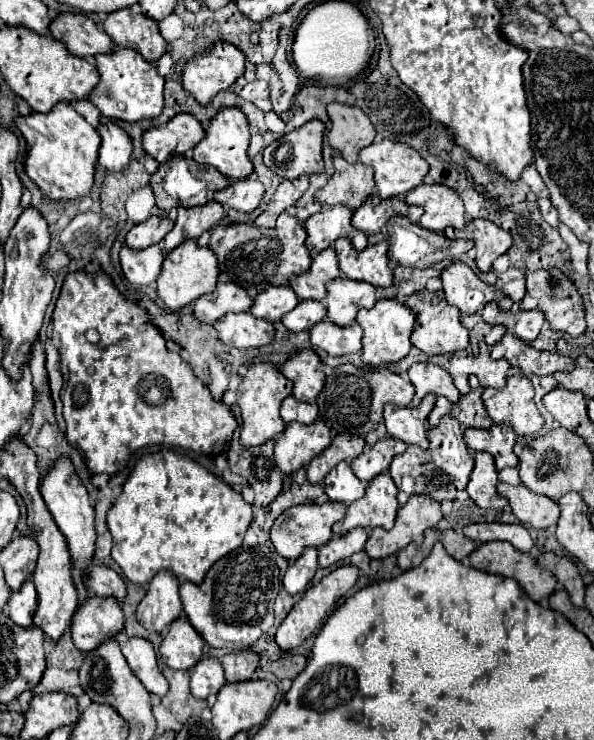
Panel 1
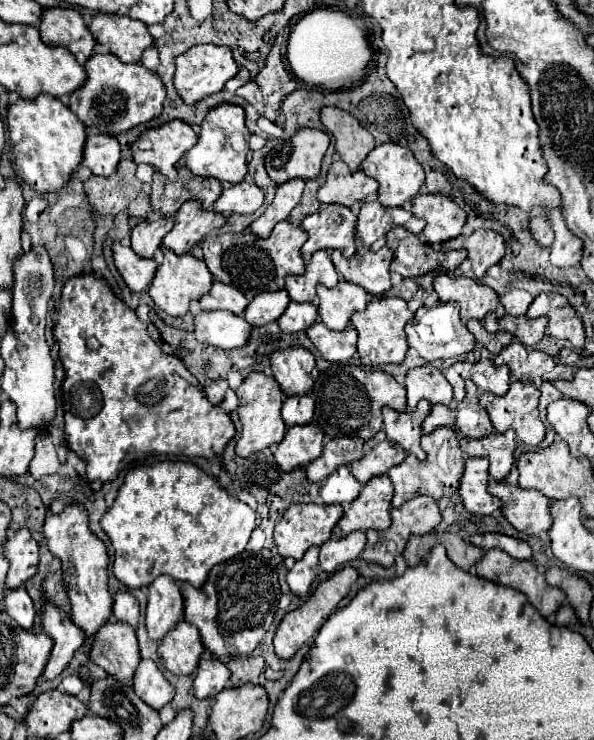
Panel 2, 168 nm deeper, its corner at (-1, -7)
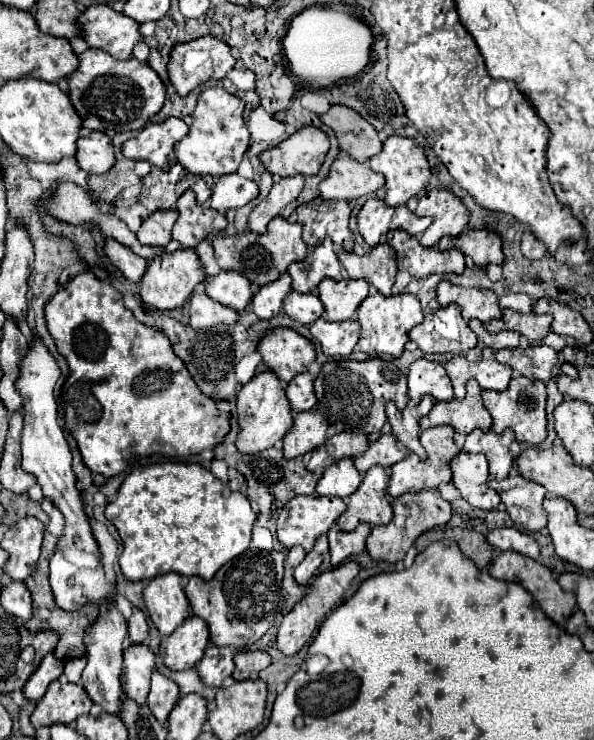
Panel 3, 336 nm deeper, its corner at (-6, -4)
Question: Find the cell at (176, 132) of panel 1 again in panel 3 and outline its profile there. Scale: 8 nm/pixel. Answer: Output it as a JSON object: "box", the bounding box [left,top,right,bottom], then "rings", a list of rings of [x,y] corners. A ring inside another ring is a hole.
{"box":[122,117,188,169],"rings":[[[168,117],[164,123],[152,123],[144,127],[136,137],[122,145],[122,153],[134,161],[150,161],[160,169],[170,169],[170,155],[174,145],[188,135],[188,125],[178,117]]]}

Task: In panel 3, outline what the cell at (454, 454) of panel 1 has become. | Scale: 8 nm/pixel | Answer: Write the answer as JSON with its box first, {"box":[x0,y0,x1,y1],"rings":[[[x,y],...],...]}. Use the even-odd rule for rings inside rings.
{"box":[388,425,460,497],"rings":[[[438,425],[438,427],[432,427],[432,429],[426,429],[422,435],[420,435],[420,441],[428,453],[428,459],[426,461],[420,461],[420,457],[416,453],[410,453],[406,459],[402,459],[400,463],[392,465],[392,477],[390,477],[390,483],[388,483],[388,493],[392,497],[400,497],[402,493],[406,491],[420,491],[420,489],[438,489],[438,485],[442,483],[450,483],[452,481],[452,469],[450,469],[450,463],[454,459],[454,455],[460,451],[456,445],[454,445],[454,429],[450,425]]]}

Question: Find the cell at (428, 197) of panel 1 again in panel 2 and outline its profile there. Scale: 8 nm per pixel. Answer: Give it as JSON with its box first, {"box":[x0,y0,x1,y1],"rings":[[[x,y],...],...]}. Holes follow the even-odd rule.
{"box":[413,194,467,244],"rings":[[[419,194],[413,198],[413,214],[427,222],[423,238],[427,244],[441,244],[457,238],[465,226],[467,214],[443,194]]]}

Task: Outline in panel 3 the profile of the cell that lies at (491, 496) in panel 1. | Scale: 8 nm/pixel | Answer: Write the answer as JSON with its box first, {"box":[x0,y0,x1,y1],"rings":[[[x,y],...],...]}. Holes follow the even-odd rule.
{"box":[452,453,500,509],"rings":[[[458,453],[452,459],[452,483],[462,497],[478,509],[496,509],[500,497],[488,487],[488,461],[484,455]]]}

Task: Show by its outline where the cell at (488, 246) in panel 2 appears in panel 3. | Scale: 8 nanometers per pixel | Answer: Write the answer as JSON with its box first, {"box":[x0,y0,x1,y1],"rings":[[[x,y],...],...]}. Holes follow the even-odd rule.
{"box":[440,231,504,267],"rings":[[[470,231],[458,237],[452,237],[450,241],[446,241],[450,237],[444,237],[440,241],[440,249],[444,247],[456,247],[460,249],[464,255],[470,255],[474,259],[474,263],[478,267],[486,267],[490,263],[502,265],[504,261],[504,253],[502,253],[502,239],[498,233],[494,231]]]}

